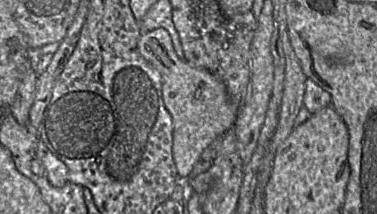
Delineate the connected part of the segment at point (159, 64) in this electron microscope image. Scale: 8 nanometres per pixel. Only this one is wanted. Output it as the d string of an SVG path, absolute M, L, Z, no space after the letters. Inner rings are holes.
M158 28L142 34L138 42L138 51L162 77L162 98L173 122L173 160L179 177L187 178L203 151L235 124L238 108L230 100L224 82L217 75L192 66L177 55L167 30Z

